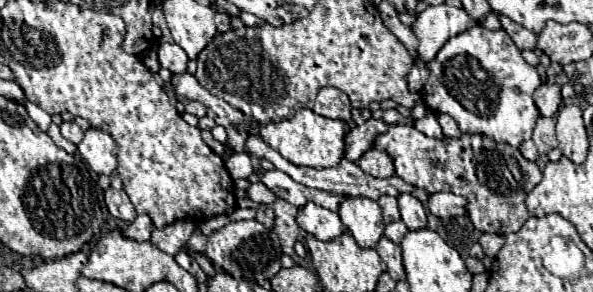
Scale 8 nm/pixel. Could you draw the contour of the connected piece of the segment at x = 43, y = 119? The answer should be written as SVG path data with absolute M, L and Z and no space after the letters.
M25 99L25 101L17 101L17 103L21 103L21 105L27 109L29 117L37 123L37 127L39 127L41 131L47 131L47 129L49 129L49 125L51 125L51 115L49 115L49 113L45 113L39 105L35 105L35 103L29 101L29 99Z

